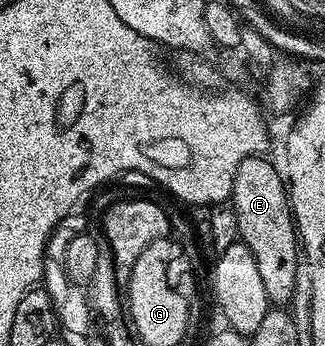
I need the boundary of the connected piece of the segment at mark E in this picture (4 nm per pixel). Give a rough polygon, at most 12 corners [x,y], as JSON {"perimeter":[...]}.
{"perimeter":[[269,157],[236,168],[232,205],[271,303],[296,288],[300,239]]}

